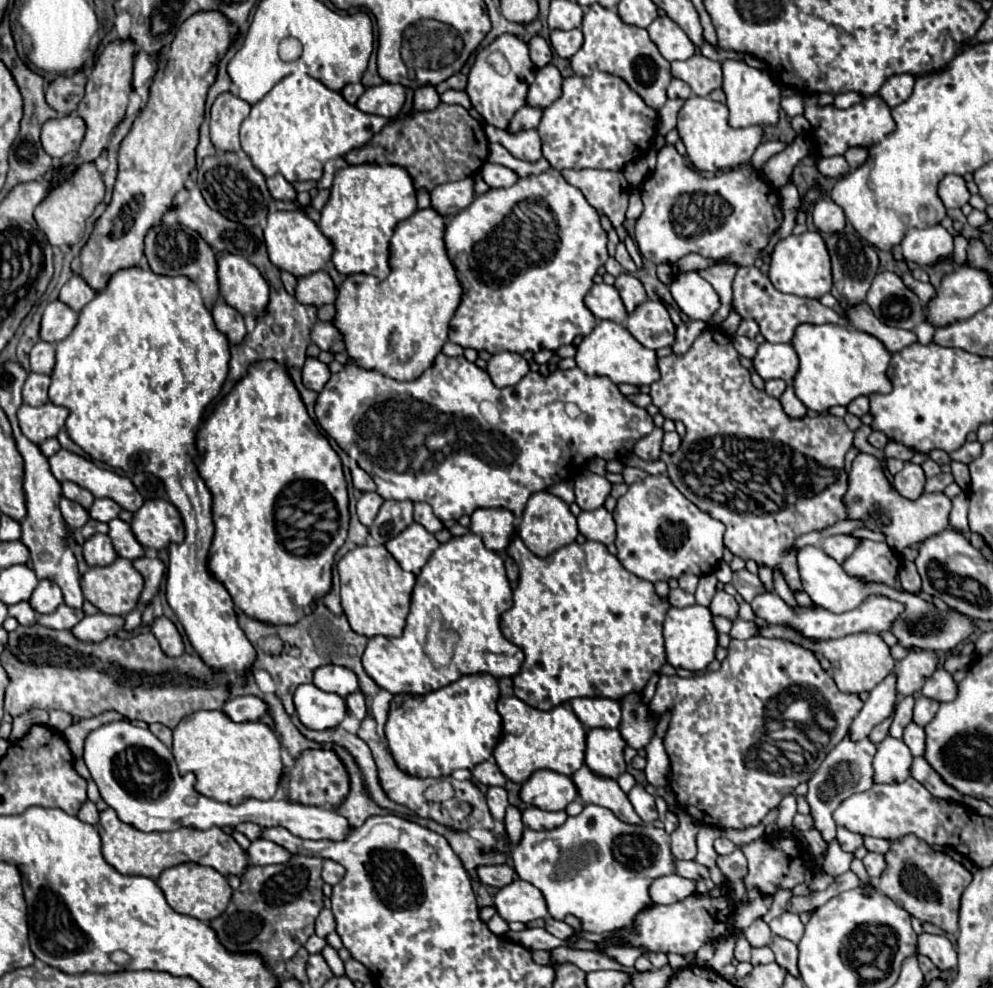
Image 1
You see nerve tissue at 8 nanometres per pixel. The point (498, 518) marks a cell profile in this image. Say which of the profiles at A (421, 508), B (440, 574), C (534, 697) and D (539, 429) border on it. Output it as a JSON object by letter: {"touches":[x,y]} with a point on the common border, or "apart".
{"A":"apart","B":{"touches":[484,542]},"C":{"touches":[509,541]},"D":{"touches":[495,507]}}

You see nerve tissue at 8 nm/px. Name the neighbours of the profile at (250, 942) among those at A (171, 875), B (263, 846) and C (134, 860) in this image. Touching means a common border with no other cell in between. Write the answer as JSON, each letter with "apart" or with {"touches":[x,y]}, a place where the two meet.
{"A":{"touches":[225,909]},"B":{"touches":[271,864]},"C":{"touches":[246,870]}}

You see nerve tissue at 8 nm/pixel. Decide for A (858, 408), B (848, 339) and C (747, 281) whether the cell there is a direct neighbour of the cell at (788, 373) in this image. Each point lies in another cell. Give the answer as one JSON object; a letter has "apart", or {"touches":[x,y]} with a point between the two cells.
{"A":"apart","B":{"touches":[798,362]},"C":{"touches":[778,342]}}

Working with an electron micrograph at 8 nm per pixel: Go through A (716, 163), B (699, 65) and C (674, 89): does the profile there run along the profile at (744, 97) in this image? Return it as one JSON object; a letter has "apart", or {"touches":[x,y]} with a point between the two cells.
{"A":{"touches":[738,127]},"B":{"touches":[722,75]},"C":"apart"}

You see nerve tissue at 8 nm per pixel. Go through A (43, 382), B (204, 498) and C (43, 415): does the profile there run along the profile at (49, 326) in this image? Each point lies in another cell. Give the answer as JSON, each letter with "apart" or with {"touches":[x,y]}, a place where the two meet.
{"A":"apart","B":{"touches":[71,331]},"C":"apart"}

